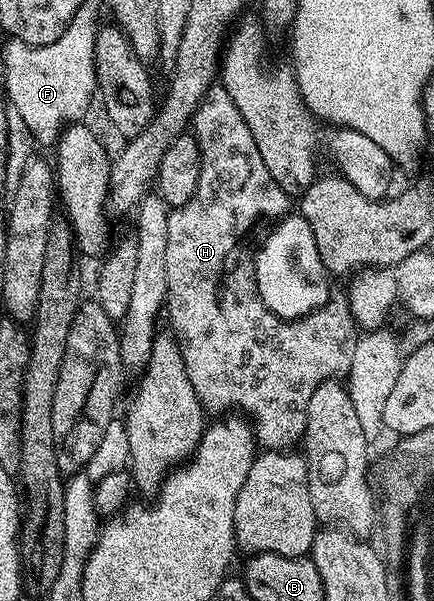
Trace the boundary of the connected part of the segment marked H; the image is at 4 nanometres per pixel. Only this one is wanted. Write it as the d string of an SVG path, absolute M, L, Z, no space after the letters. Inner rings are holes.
M220 84L211 86L210 91L200 100L200 104L196 108L192 119L192 133L194 138L200 144L202 149L202 163L200 164L200 184L196 184L196 196L192 196L192 200L188 200L188 204L183 206L173 207L168 216L168 292L166 293L166 305L164 307L165 313L170 313L170 326L169 329L172 331L172 336L177 340L178 347L180 348L180 356L184 360L184 368L188 372L188 380L192 380L192 388L196 388L196 396L200 400L203 411L210 416L222 416L227 412L241 412L249 421L252 423L254 428L254 436L259 447L265 448L266 450L290 450L291 448L303 441L306 432L306 413L308 412L308 400L312 400L312 392L316 392L316 388L320 388L320 384L331 380L342 380L347 377L352 368L352 355L356 353L356 344L360 337L360 327L355 322L352 312L350 311L350 303L346 301L345 297L342 296L331 296L322 307L318 310L312 311L310 314L304 315L302 318L279 318L272 311L270 311L265 304L262 302L261 297L258 295L257 280L254 278L254 259L252 257L252 246L250 248L250 238L246 233L253 228L258 222L258 217L263 214L266 218L272 218L271 220L277 219L279 216L285 216L291 213L292 202L291 195L284 192L284 188L280 188L280 184L276 184L276 180L272 180L272 172L268 172L268 167L264 164L264 159L260 157L260 148L256 148L256 140L252 140L252 132L248 132L248 124L244 124L244 116L240 116L240 108L236 108L236 104L232 104L232 96L228 96L228 92Z

